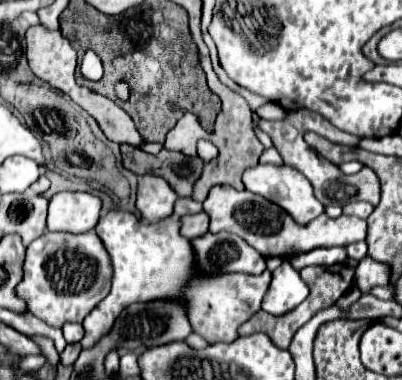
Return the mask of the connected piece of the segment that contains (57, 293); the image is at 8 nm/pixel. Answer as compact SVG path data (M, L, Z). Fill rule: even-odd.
M44 232L26 250L24 280L16 292L22 296L30 312L48 326L62 328L66 322L82 322L110 292L112 264L110 256L96 232L64 234Z

